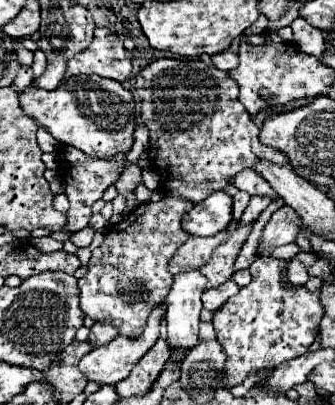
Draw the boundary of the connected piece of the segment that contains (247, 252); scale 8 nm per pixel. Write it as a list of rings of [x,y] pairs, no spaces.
[[[282,199],[272,201],[258,217],[258,221],[256,221],[254,227],[252,227],[250,237],[246,239],[246,245],[244,245],[244,247],[240,249],[240,253],[238,253],[238,259],[236,259],[236,263],[234,263],[234,269],[236,269],[236,271],[248,269],[250,263],[254,263],[254,259],[258,259],[258,239],[260,239],[260,235],[262,235],[262,227],[266,225],[266,221],[269,221],[272,213],[280,209],[284,204]]]

